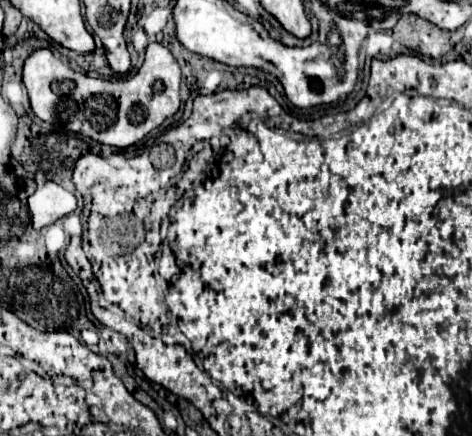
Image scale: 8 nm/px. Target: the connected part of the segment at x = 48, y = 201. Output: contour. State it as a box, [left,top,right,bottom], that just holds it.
[28,181,76,229]

